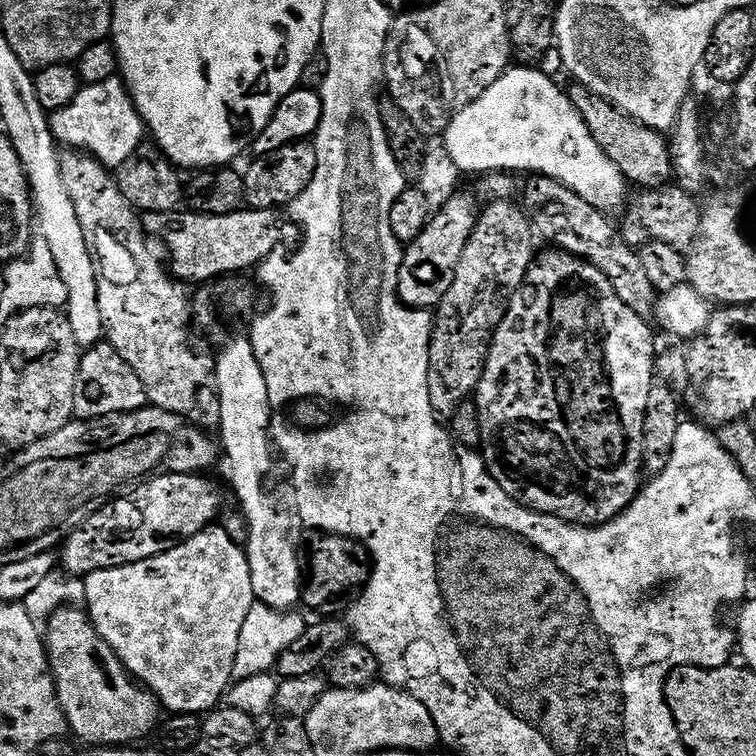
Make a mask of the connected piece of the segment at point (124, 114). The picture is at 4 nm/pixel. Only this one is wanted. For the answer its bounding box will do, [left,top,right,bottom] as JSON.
[50,78,146,170]

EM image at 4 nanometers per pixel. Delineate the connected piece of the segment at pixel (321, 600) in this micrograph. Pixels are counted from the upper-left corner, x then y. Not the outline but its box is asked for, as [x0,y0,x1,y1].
[299,529,372,614]

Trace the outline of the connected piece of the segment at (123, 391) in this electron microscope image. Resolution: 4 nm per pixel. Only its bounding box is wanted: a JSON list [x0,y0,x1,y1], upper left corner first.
[74,342,148,420]

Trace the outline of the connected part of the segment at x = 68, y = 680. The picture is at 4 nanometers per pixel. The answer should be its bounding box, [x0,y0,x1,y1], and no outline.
[46,606,162,746]

